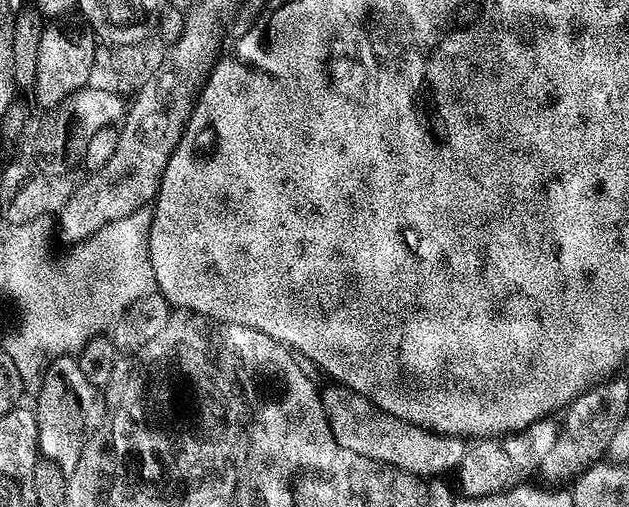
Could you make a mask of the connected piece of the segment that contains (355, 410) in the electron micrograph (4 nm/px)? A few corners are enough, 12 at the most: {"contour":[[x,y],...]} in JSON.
{"contour":[[341,385],[320,391],[332,437],[422,481],[467,462],[461,438],[402,423]]}

